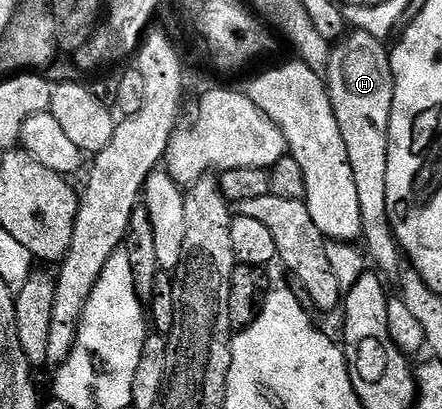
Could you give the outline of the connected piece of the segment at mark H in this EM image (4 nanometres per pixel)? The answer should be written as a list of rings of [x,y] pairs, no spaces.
[[[349,31],[331,49],[326,81],[334,117],[341,127],[343,141],[346,142],[347,153],[350,156],[351,173],[354,174],[355,185],[358,186],[364,228],[363,247],[371,263],[373,260],[377,264],[375,267],[385,277],[399,277],[402,271],[402,249],[396,240],[386,210],[388,127],[394,102],[394,74],[389,45],[384,45],[378,37],[371,36],[368,32]]]

